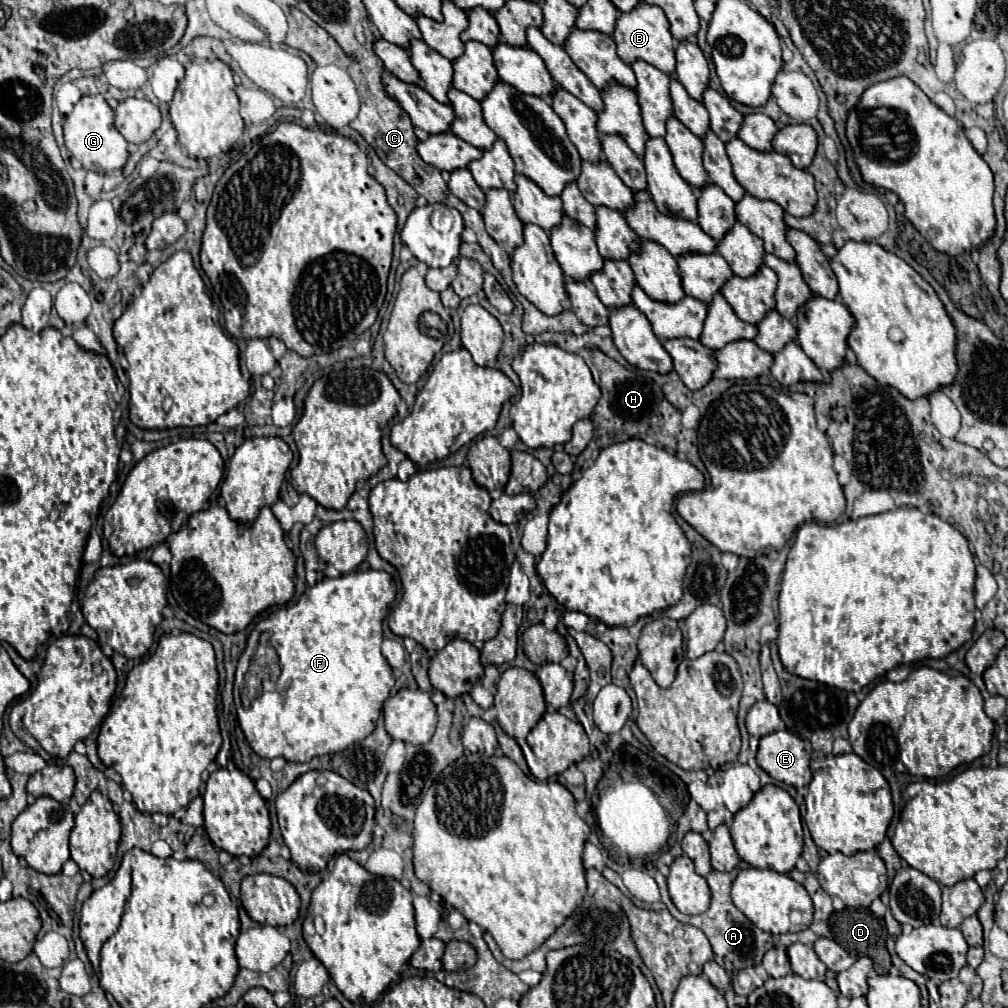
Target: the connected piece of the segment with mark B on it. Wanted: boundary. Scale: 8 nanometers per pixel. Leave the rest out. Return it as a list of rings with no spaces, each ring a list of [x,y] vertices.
[[[641,2],[633,12],[619,14],[617,28],[613,32],[613,40],[617,44],[617,54],[625,64],[633,64],[635,60],[643,60],[665,74],[675,72],[675,40],[671,36],[667,16],[661,8],[649,6]]]

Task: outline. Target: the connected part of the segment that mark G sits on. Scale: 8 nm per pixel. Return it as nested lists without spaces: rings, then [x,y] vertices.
[[[87,94],[83,96],[73,112],[65,118],[63,124],[65,132],[65,146],[73,158],[81,162],[85,170],[93,170],[99,174],[109,174],[113,170],[121,170],[127,162],[127,140],[117,132],[113,126],[113,110],[101,94]]]

